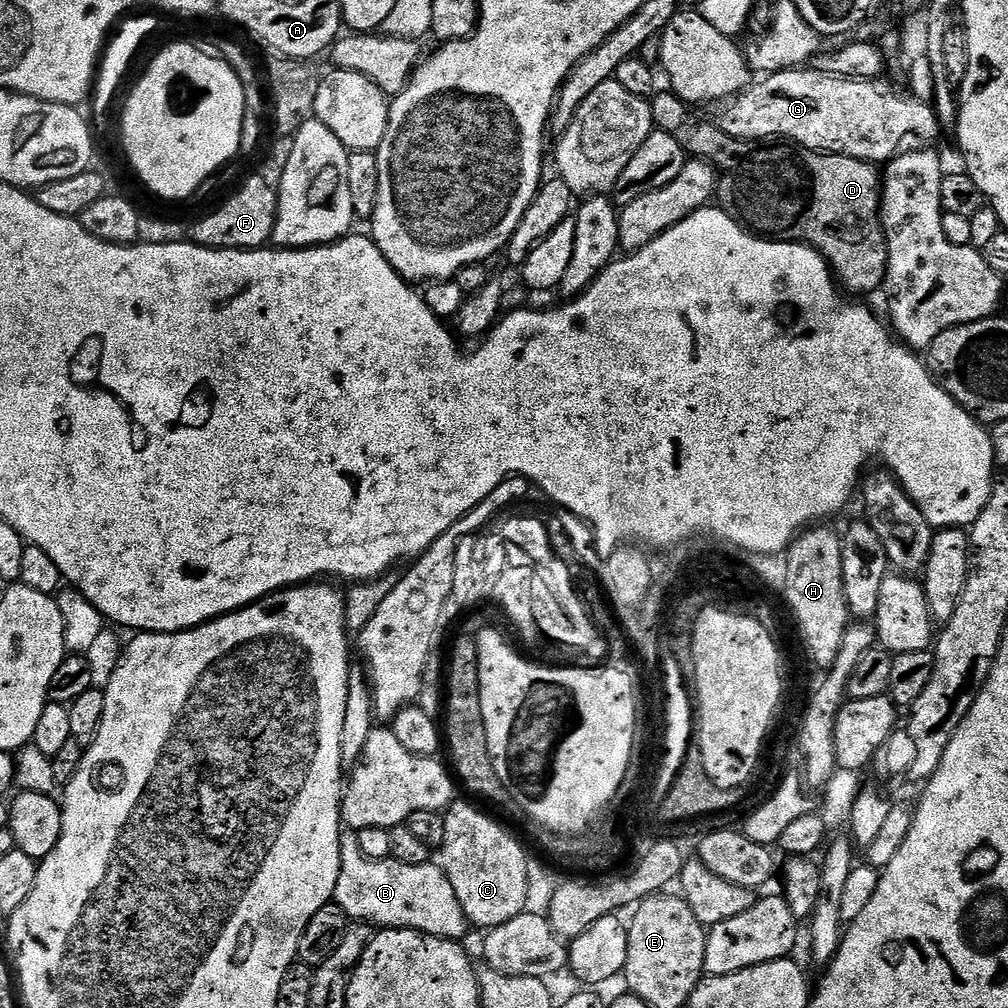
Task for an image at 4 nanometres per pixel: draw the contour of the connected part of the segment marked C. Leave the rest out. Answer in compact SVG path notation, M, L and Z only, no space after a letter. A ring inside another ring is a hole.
M459 800L453 801L443 813L444 840L440 847L440 865L450 879L469 923L491 930L525 911L530 856L492 817Z

